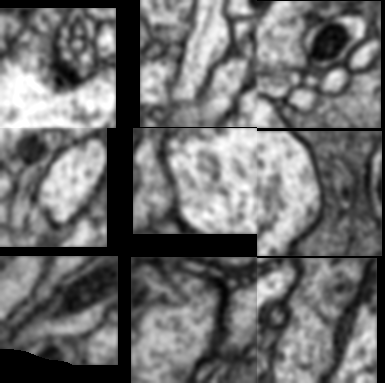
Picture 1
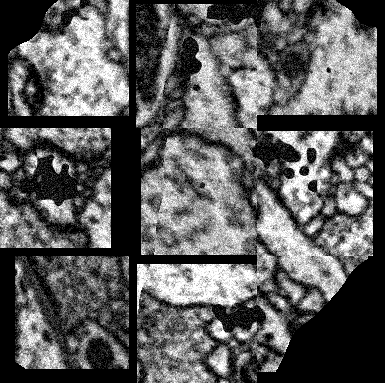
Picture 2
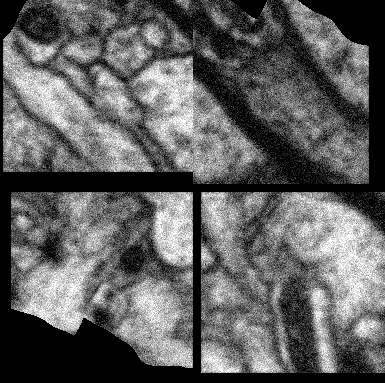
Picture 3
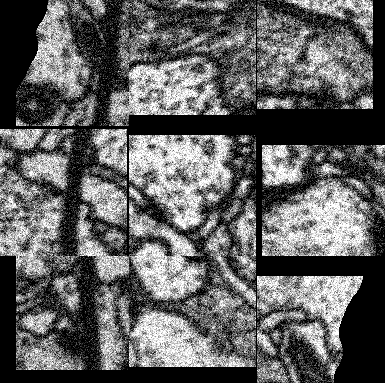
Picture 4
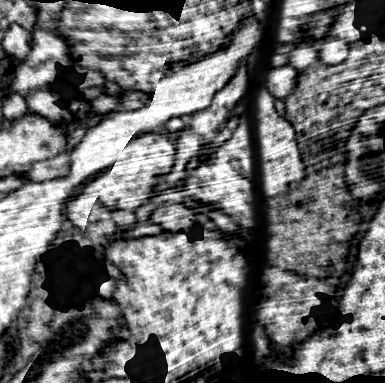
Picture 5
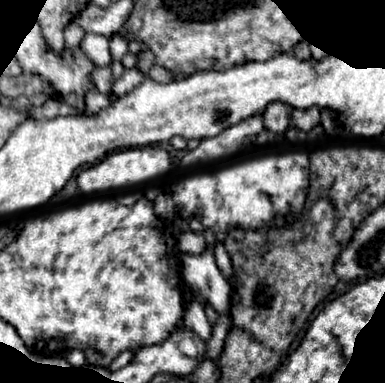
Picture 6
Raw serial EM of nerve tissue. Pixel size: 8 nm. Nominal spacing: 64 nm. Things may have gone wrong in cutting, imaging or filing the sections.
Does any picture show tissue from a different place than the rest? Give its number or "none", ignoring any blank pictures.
none

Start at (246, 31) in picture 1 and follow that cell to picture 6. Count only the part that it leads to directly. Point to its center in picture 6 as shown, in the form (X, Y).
(277, 119)

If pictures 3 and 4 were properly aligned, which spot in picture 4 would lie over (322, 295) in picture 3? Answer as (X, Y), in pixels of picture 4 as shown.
(318, 326)

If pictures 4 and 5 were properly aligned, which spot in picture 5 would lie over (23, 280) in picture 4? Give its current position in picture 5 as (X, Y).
(64, 12)

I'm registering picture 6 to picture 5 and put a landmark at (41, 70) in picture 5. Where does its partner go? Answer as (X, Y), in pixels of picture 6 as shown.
(114, 19)

